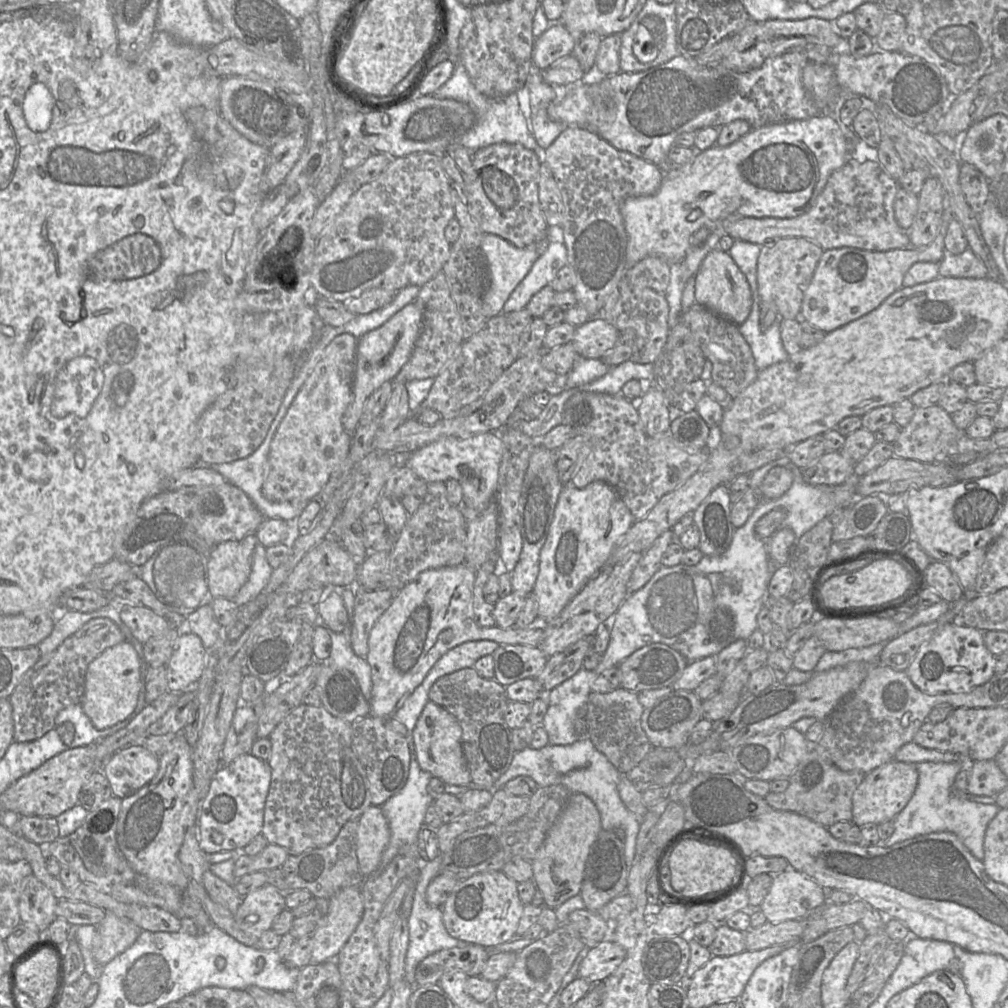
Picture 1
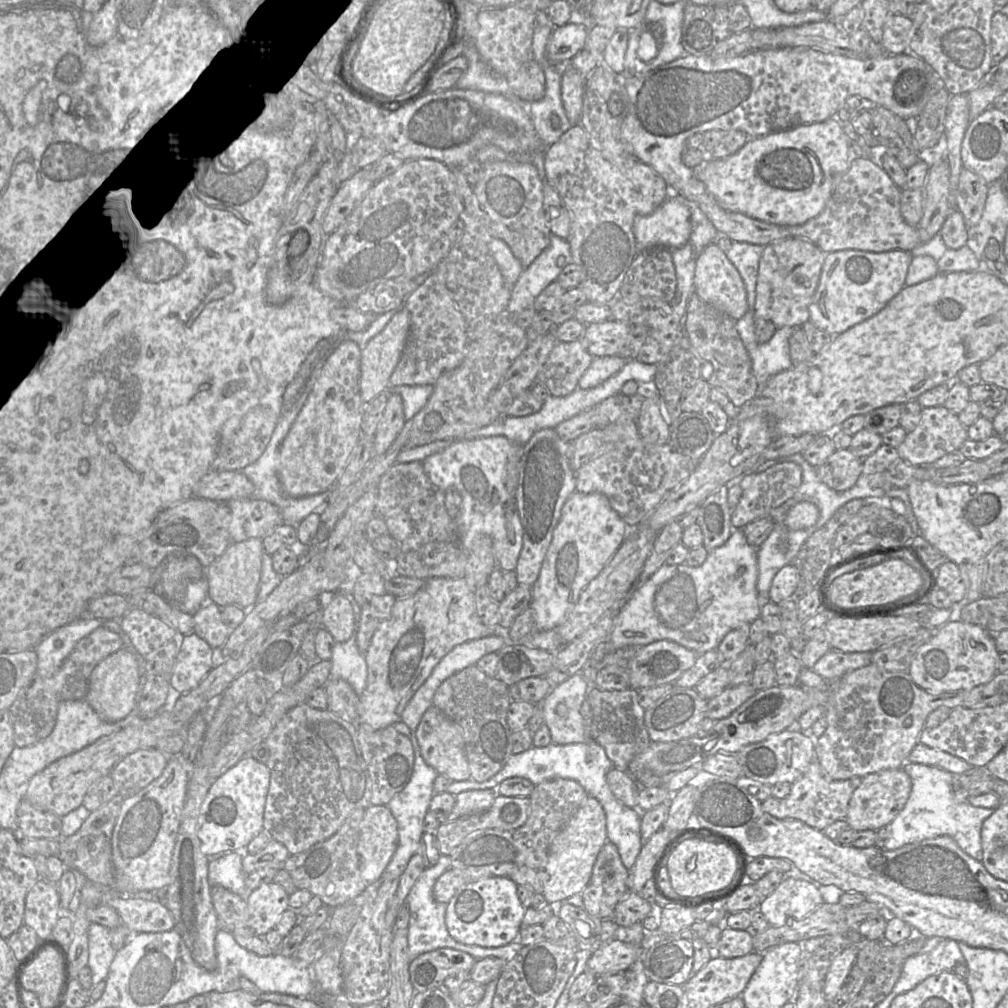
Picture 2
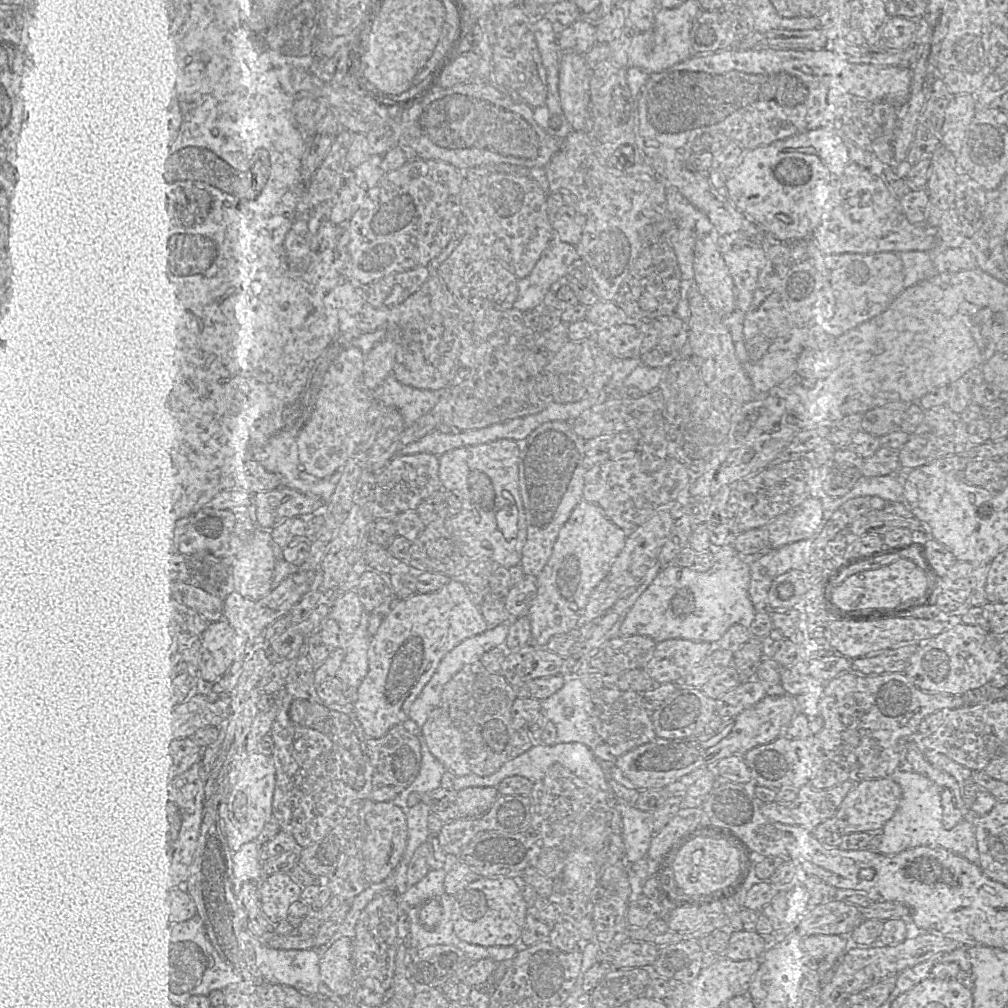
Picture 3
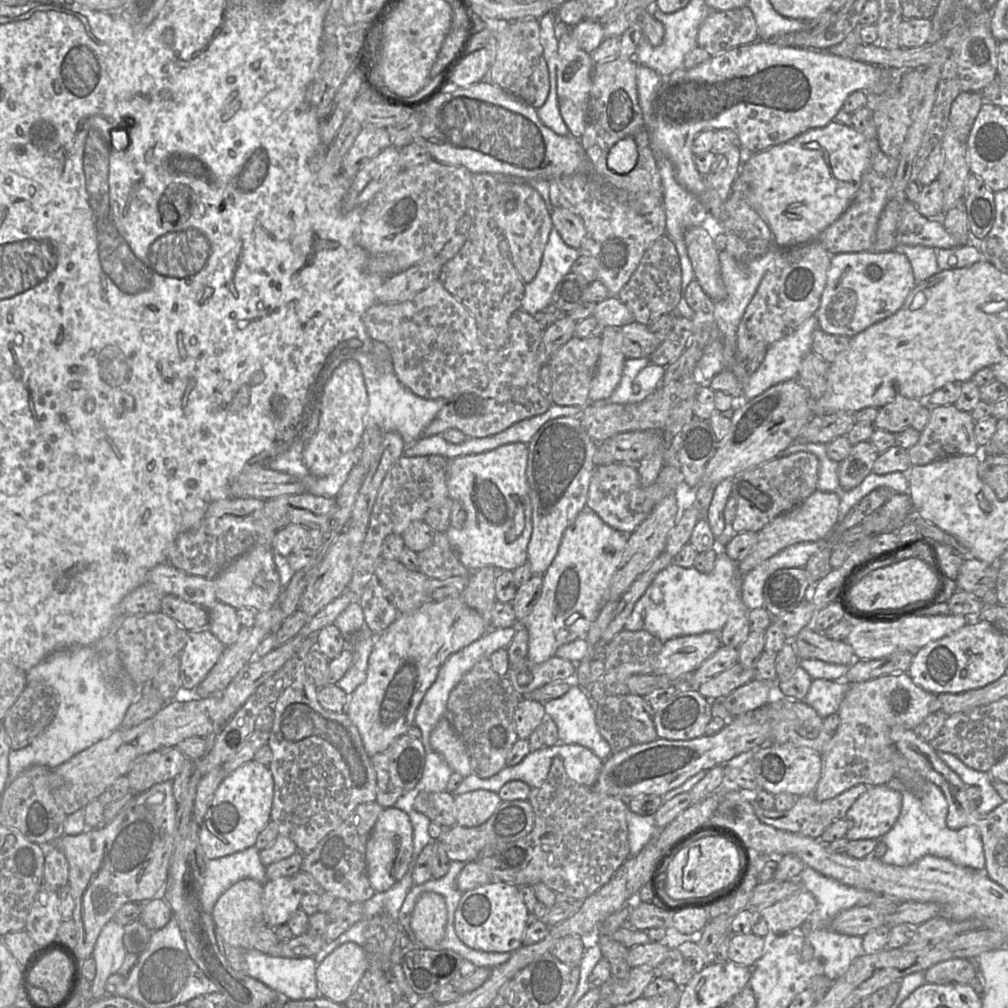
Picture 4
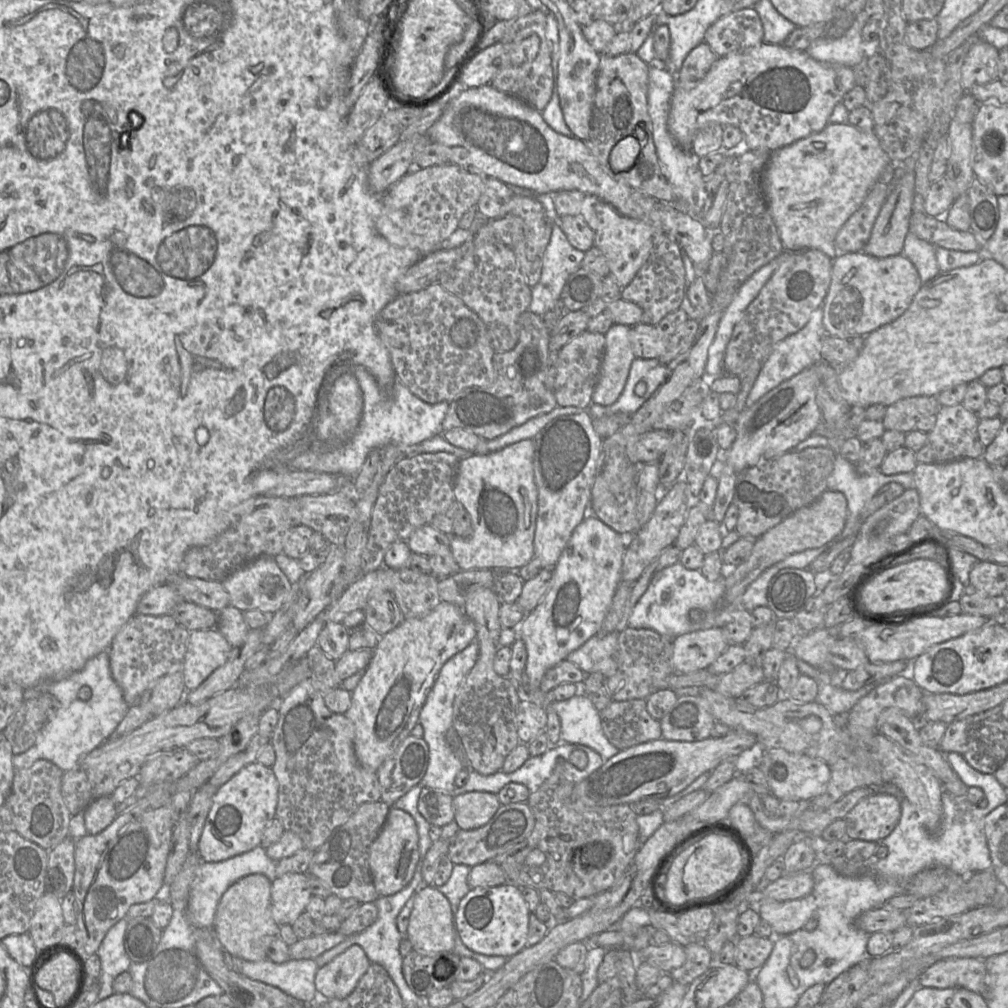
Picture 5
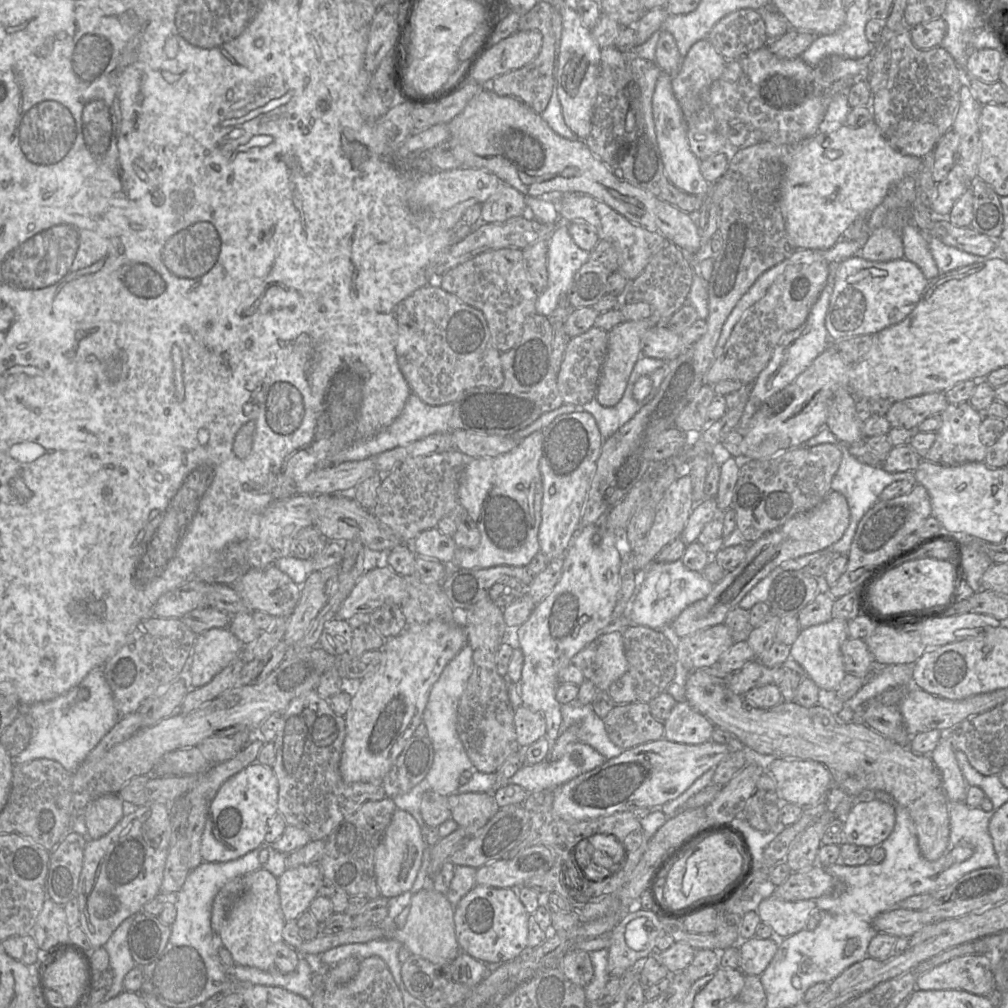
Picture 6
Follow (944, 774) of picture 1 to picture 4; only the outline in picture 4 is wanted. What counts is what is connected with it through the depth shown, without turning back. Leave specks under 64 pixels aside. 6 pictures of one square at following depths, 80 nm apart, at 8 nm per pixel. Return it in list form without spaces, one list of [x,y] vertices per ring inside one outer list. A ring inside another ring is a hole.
[[[893,777],[886,785],[902,793],[902,807],[894,826],[879,839],[887,846],[886,853],[880,859],[883,863],[904,867],[926,855],[932,855],[948,859],[962,867],[984,871],[985,855],[978,827],[970,825],[959,830],[948,828],[946,823],[948,802],[936,784],[920,777],[918,784],[913,788],[907,788],[899,778]]]

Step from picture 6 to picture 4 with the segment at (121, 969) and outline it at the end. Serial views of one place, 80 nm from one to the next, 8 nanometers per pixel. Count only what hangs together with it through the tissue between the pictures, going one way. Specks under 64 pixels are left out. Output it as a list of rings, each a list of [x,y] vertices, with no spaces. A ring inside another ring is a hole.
[[[114,920],[109,921],[101,930],[95,944],[92,957],[96,963],[96,976],[91,982],[95,1000],[103,998],[107,993],[107,979],[122,966],[127,951],[123,942],[124,926]]]

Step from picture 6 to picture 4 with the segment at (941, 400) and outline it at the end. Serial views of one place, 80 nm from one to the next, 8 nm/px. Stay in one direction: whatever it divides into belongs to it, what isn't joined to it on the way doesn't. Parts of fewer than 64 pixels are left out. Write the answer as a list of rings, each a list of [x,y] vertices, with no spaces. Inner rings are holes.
[[[897,397],[879,408],[873,425],[875,429],[898,433],[911,426],[915,414],[923,405],[926,405],[925,400]]]

